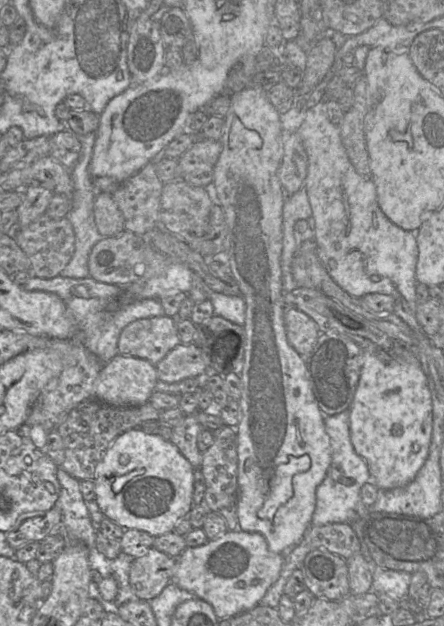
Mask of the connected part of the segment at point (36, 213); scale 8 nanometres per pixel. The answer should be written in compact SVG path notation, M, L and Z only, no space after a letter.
M35 182L23 190L24 200L17 208L20 229L26 228L46 213L53 195L49 189Z

